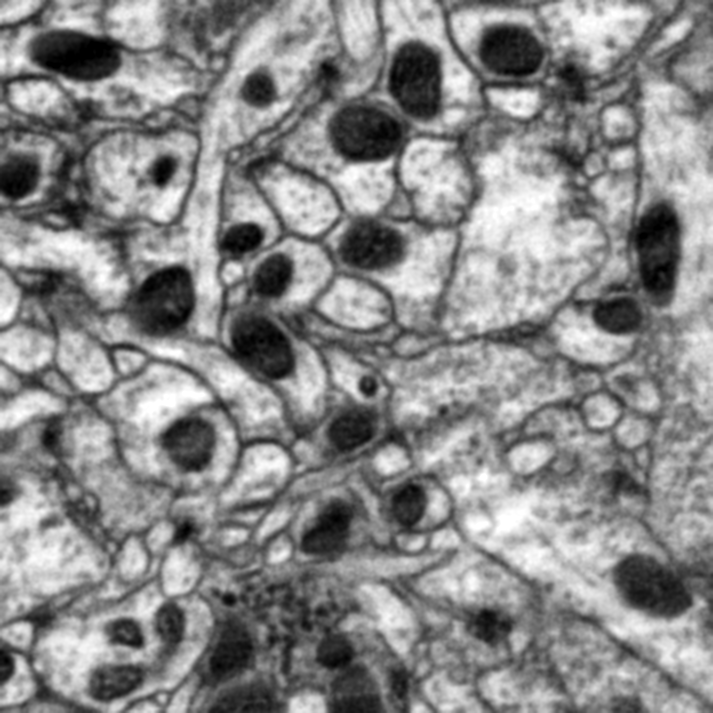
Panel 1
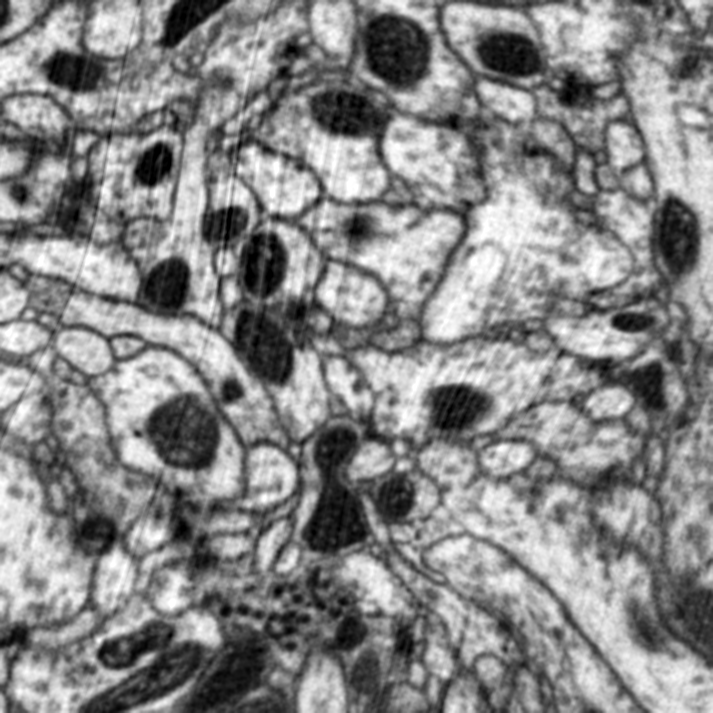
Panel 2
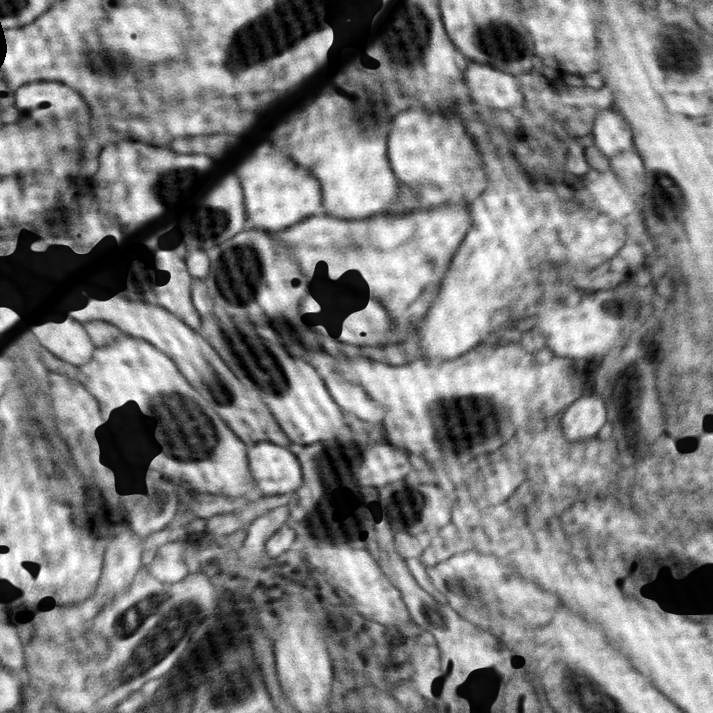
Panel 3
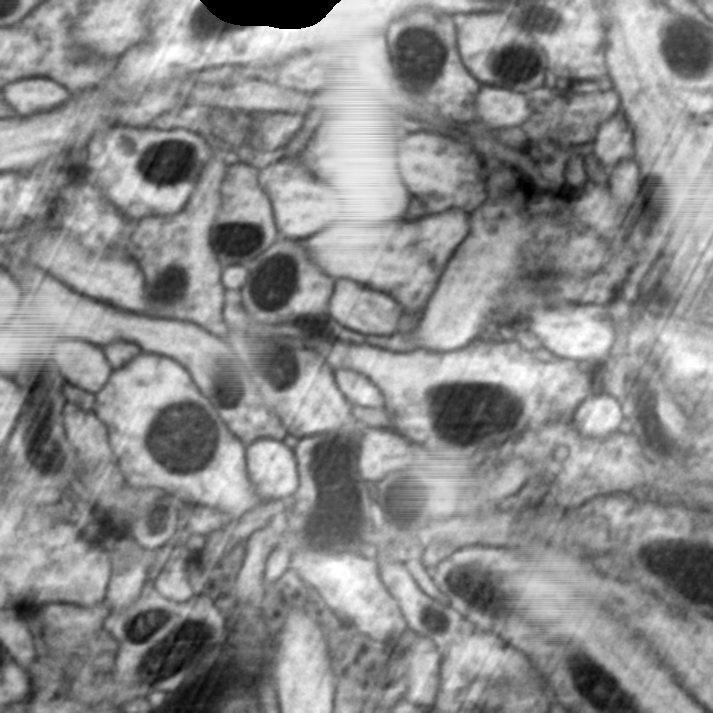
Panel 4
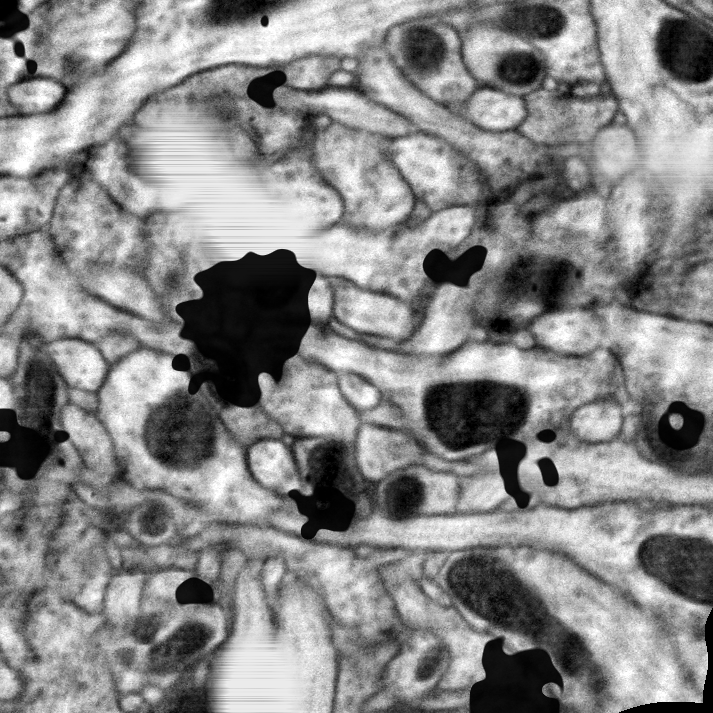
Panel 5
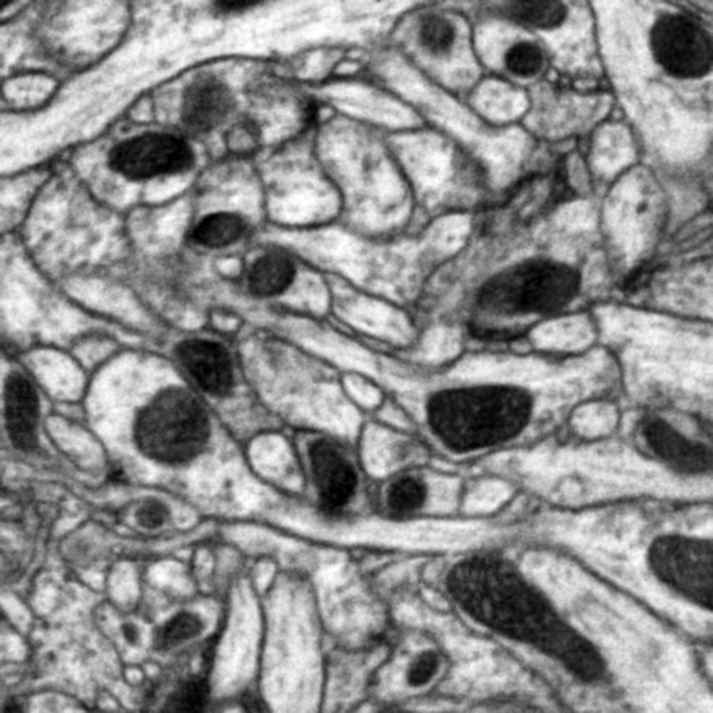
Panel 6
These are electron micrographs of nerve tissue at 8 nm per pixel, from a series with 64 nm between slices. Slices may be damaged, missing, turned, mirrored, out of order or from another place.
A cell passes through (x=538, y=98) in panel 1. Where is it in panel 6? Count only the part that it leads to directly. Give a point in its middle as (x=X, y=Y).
(x=496, y=102)

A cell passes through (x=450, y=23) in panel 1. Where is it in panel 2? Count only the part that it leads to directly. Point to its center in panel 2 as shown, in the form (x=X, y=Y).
(x=500, y=43)

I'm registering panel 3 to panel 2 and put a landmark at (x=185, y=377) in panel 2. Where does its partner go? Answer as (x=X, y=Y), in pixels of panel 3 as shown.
(x=172, y=375)

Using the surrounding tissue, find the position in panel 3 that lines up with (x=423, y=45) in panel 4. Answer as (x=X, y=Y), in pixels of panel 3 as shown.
(x=410, y=15)

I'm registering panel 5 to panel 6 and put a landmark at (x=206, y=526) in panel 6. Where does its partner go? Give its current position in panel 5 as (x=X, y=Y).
(x=210, y=532)

